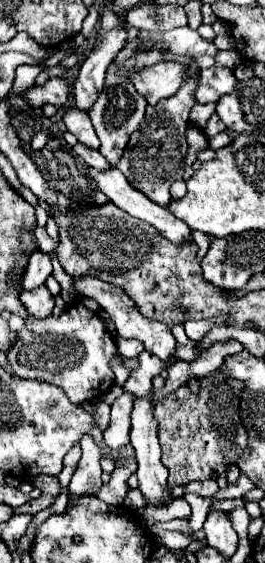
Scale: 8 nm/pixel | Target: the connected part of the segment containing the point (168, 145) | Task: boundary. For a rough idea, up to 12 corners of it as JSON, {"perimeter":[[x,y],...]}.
{"perimeter":[[198,81],[146,107],[118,169],[158,205],[184,175]]}

